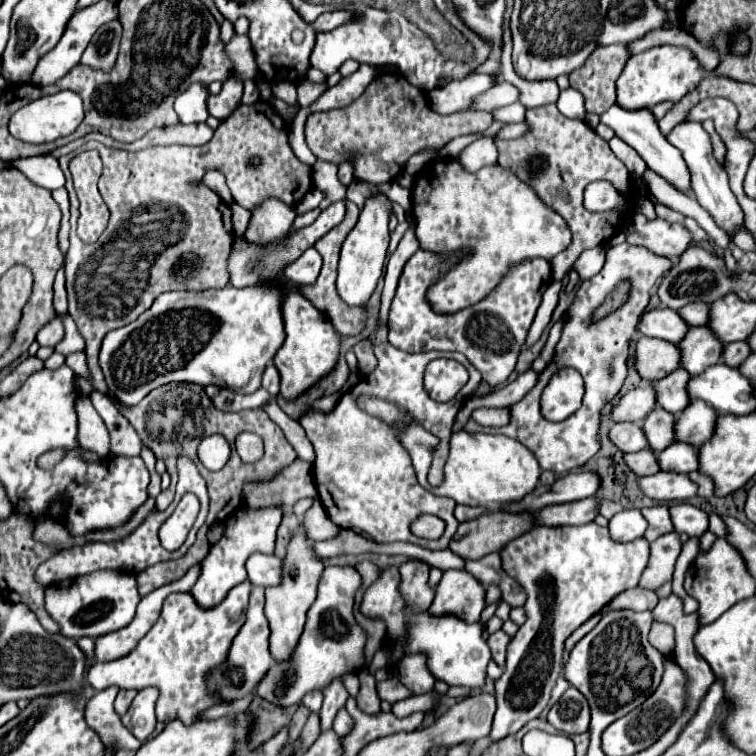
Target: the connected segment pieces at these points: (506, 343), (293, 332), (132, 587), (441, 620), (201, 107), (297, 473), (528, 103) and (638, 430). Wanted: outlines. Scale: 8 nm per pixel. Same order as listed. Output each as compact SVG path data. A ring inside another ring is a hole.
M416 251L400 277L396 295L390 307L388 319L388 341L408 353L418 351L458 351L484 375L484 381L492 387L502 385L516 367L518 353L524 345L526 333L534 321L536 309L542 299L546 283L552 281L552 267L546 259L530 259L516 265L484 301L466 307L452 315L436 315L428 301L426 289L438 279L446 263L442 257L430 251ZM548 275L548 281L546 281Z
M286 285L286 287L288 293L282 307L286 341L282 349L276 353L274 363L282 377L280 395L288 401L296 401L300 395L304 395L312 385L322 381L336 367L342 341L338 331L332 327L332 321L322 311L318 311L308 299L298 295L298 289L294 285Z
M96 571L46 587L46 611L62 627L62 635L70 639L100 637L126 627L134 619L140 599L134 575L124 571Z
M422 613L412 619L406 653L426 653L428 669L432 671L432 675L436 675L436 679L440 681L446 681L448 685L466 685L472 689L480 689L486 683L486 665L492 659L482 631L484 627L480 623L468 625L454 615L430 617L428 613Z
M194 83L188 91L180 93L174 103L174 111L180 117L180 123L204 123L208 119L208 85Z
M299 457L284 469L284 473L278 473L272 481L248 483L244 487L244 499L250 509L262 507L290 509L300 499L317 496L312 465Z
M502 55L502 67L500 67L502 79L512 83L518 91L520 91L520 103L530 109L530 107L538 107L538 105L546 105L546 103L556 103L558 99L558 85L556 81L524 81L522 77L518 77L512 71L512 63L510 63L510 55Z
M614 423L614 427L610 429L610 439L624 453L642 451L648 447L648 439L644 435L644 429L636 423Z

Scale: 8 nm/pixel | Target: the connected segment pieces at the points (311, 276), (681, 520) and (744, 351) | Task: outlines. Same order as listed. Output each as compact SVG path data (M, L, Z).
M310 247L296 259L296 263L286 265L284 277L290 283L314 283L320 273L320 267L322 267L322 257L314 247Z
M688 503L672 505L670 517L672 517L676 533L688 533L690 537L702 537L708 531L708 513L694 505L688 505Z
M736 341L736 343L728 343L728 345L724 347L722 357L724 357L724 361L726 361L728 365L738 367L738 365L744 361L744 357L748 357L750 353L752 353L752 349L748 347L746 341Z

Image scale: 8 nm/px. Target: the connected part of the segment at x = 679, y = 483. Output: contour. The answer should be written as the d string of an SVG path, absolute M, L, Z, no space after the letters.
M660 471L650 477L640 477L638 485L650 499L656 501L684 501L696 497L698 493L698 485L688 475L666 471Z

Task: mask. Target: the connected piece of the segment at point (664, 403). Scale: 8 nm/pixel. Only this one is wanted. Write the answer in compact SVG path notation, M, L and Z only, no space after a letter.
M676 369L668 377L664 377L660 381L652 381L652 385L656 389L658 405L664 407L666 411L672 411L672 413L684 411L684 407L688 407L688 401L690 401L688 389L686 389L688 379L692 379L692 375L688 375L688 371Z

